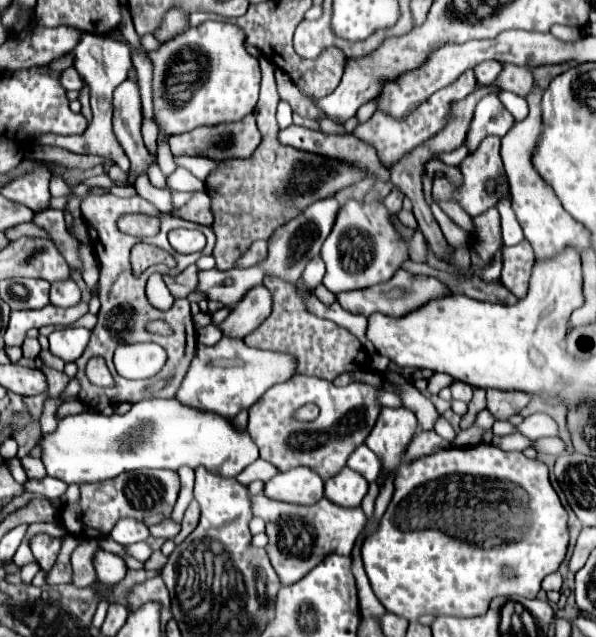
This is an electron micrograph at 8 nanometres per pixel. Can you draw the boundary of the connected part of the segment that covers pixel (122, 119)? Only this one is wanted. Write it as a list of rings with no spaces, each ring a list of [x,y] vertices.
[[[127,79],[113,93],[113,133],[125,149],[131,169],[137,171],[137,175],[145,173],[149,163],[153,163],[153,157],[145,149],[141,137],[141,121],[139,85]]]

